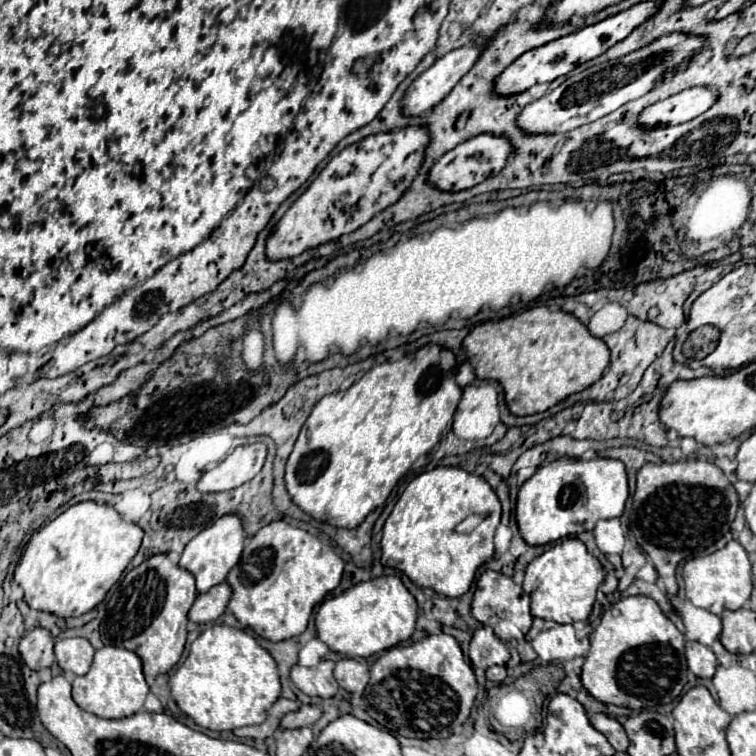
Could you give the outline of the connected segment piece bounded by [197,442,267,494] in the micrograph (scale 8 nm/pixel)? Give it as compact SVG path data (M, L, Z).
M249 442L237 446L221 464L205 472L197 484L199 492L223 492L249 482L263 468L267 446L263 442Z

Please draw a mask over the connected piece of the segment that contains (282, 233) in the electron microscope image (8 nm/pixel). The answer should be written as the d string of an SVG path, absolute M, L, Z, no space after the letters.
M405 126L393 132L367 136L341 150L277 222L267 238L267 258L283 260L299 256L309 248L337 240L339 236L351 234L367 224L411 188L425 160L427 146L427 126Z

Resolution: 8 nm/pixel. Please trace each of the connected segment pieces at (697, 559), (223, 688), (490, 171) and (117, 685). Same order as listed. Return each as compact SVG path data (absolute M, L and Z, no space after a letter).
M731 540L725 548L713 554L693 556L683 566L683 580L685 580L685 594L693 606L705 608L713 614L721 614L727 610L739 610L751 596L751 562L745 548Z
M213 624L191 644L189 656L169 678L177 706L207 730L233 730L263 724L267 710L281 696L279 672L273 656L253 636L227 624Z
M479 134L463 144L459 144L457 148L453 148L451 152L447 152L445 156L441 156L435 166L429 172L429 184L437 186L439 190L447 190L447 192L457 192L457 190L467 190L473 188L475 184L499 174L509 158L513 156L515 148L513 144L507 140L507 136L497 136L497 134Z
M103 646L95 652L91 670L73 680L73 700L85 712L91 712L99 718L125 718L143 710L145 696L149 686L143 678L141 658L135 652L117 646Z

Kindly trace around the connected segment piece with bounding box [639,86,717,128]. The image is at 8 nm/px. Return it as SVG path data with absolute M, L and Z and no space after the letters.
M695 86L687 88L679 94L673 94L641 112L639 124L647 128L657 128L657 126L675 126L689 122L703 112L707 112L713 104L717 102L717 94L707 88L707 86Z

